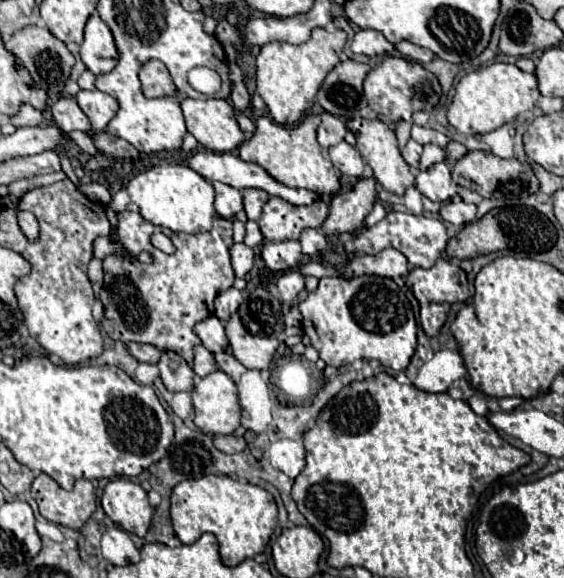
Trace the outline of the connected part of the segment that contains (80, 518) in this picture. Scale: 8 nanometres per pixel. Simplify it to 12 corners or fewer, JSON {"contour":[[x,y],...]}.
{"contour":[[39,474],[31,496],[43,518],[81,530],[95,512],[87,480],[67,492]]}

